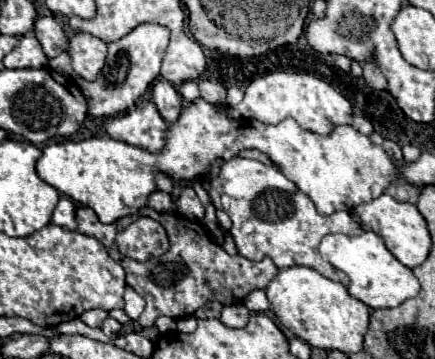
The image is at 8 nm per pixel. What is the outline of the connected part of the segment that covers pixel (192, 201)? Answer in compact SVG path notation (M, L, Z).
M186 186L178 198L174 198L174 204L176 204L176 210L178 214L190 218L190 220L202 220L204 218L204 206L202 202L198 200L196 192L192 190L192 186Z

